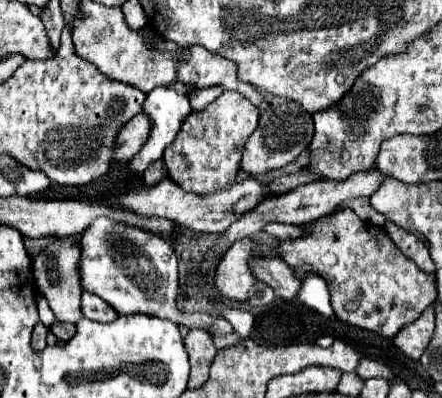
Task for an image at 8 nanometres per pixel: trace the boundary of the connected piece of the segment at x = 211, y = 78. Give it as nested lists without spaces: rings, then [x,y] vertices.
[[[186,47],[186,51],[188,51],[188,57],[182,63],[182,67],[178,67],[178,81],[194,89],[218,85],[224,91],[226,89],[238,91],[240,95],[250,99],[256,107],[260,107],[260,103],[264,101],[262,93],[256,87],[252,87],[250,83],[238,79],[236,75],[238,67],[234,61],[226,57],[218,57],[206,51],[204,47]]]

